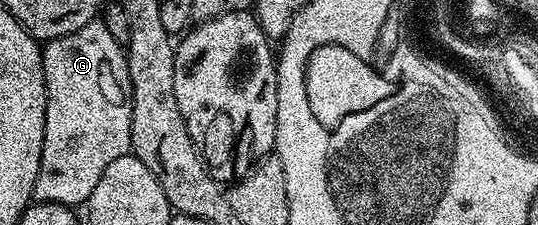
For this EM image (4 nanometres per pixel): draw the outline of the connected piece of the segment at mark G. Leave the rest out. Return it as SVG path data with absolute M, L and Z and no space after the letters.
M96 20L69 32L69 36L52 38L42 47L43 75L47 107L41 168L37 176L35 202L52 202L79 208L90 198L97 180L105 176L105 168L131 149L131 81L127 67L127 52L120 39L113 36L106 21Z

